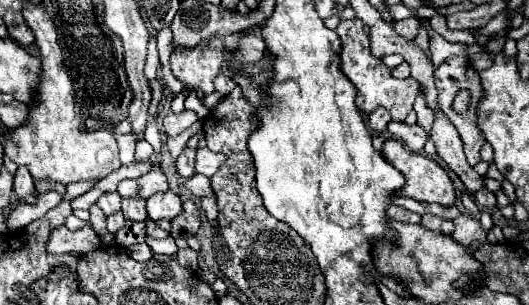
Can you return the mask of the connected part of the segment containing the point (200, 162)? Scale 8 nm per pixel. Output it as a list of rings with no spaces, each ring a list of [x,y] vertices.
[[[197,148],[197,164],[195,164],[195,170],[199,174],[213,176],[217,172],[217,168],[223,164],[221,158],[223,158],[221,154],[211,152],[209,148]]]

